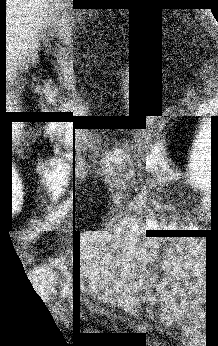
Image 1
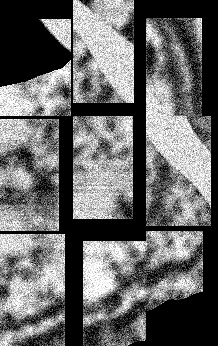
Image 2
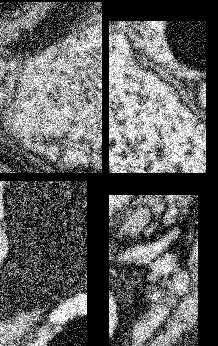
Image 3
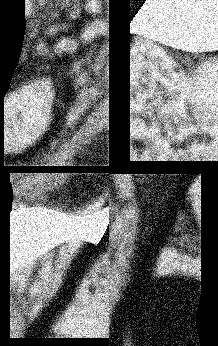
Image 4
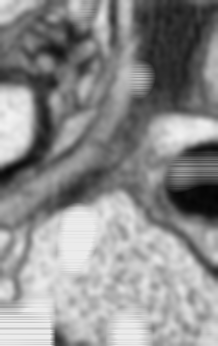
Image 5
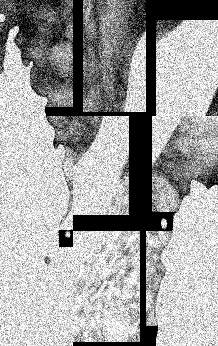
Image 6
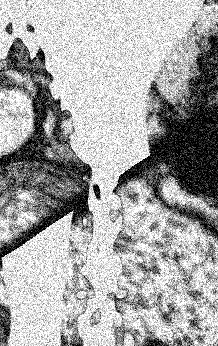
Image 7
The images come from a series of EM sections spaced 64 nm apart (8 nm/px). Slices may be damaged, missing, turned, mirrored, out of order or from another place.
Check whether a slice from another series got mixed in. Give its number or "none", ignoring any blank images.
2

